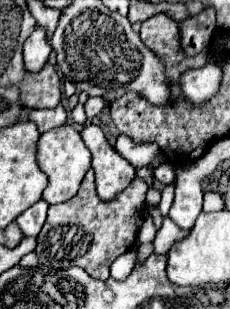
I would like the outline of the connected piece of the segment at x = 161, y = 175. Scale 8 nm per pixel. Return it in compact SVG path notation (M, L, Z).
M168 162L160 164L158 168L154 168L154 178L160 180L162 184L172 184L174 182L174 168Z

